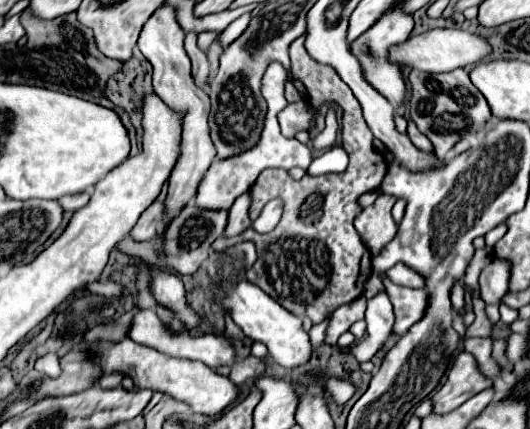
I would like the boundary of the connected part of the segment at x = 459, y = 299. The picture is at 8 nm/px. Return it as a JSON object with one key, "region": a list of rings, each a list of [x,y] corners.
{"region":[[[457,283],[451,291],[451,303],[453,303],[453,309],[455,313],[459,313],[463,307],[465,307],[465,289],[461,283]]]}

